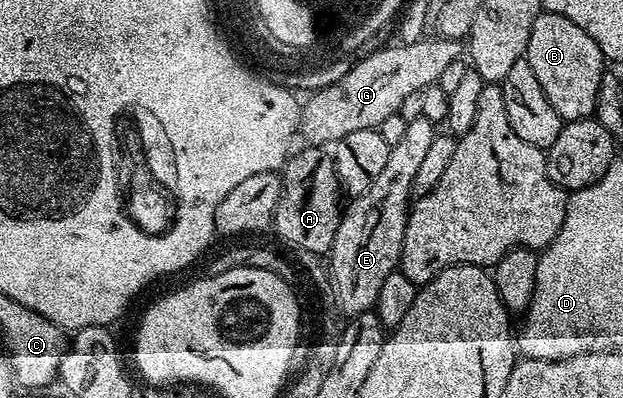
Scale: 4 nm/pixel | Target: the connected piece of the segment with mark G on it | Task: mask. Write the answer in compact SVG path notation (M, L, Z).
M421 39L405 45L395 43L389 49L361 56L351 66L348 74L342 75L339 84L315 90L300 111L299 136L316 147L328 147L354 131L379 129L382 119L400 112L402 103L411 93L423 93L428 85L440 80L442 71L461 56L459 41Z

